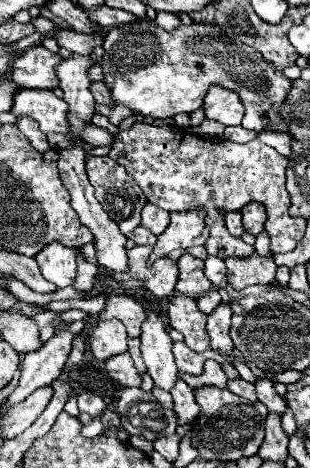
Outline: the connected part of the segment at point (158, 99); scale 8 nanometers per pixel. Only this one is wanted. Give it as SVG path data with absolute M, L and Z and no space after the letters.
M139 20L129 26L113 28L105 36L103 48L107 54L101 60L103 82L107 84L115 106L131 108L151 120L169 118L181 112L197 110L209 86L217 82L221 86L231 86L231 90L241 94L241 100L245 102L243 128L255 132L285 132L285 124L263 124L261 116L269 110L269 106L279 106L285 100L291 80L273 70L273 66L269 66L257 50L229 42L225 34L211 24L191 24L165 32L151 20Z

